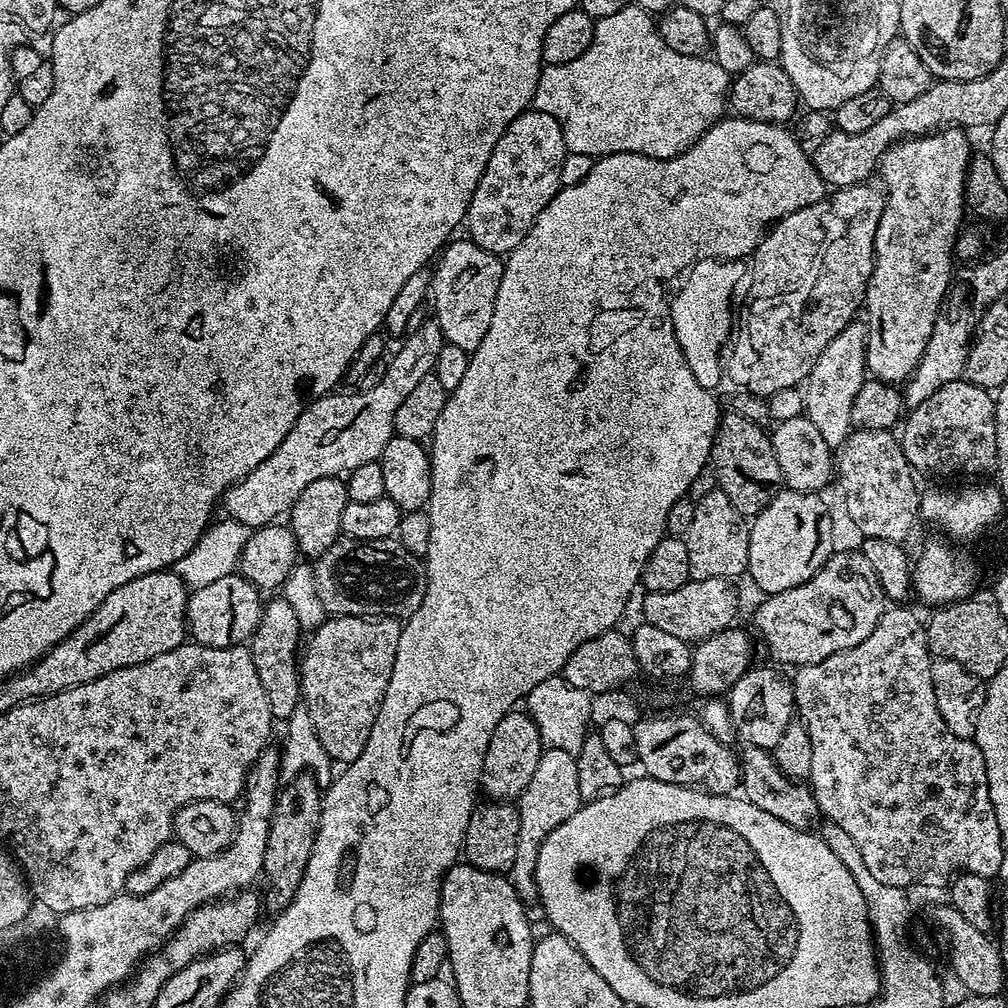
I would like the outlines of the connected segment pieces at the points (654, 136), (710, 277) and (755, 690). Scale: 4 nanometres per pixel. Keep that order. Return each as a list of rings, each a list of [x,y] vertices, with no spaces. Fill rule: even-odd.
[[[629,2],[625,8],[618,10],[618,14],[606,14],[606,18],[595,21],[595,25],[594,38],[590,42],[590,46],[581,56],[574,58],[574,62],[544,64],[541,67],[538,86],[531,103],[531,107],[535,111],[550,114],[550,118],[554,118],[554,122],[558,122],[558,126],[562,126],[562,138],[568,152],[586,154],[593,158],[610,154],[634,154],[655,160],[669,160],[675,156],[681,156],[691,144],[696,143],[717,120],[725,115],[726,97],[730,83],[728,72],[722,70],[722,66],[718,66],[716,61],[711,58],[687,56],[686,54],[678,54],[678,50],[670,50],[670,46],[666,46],[666,42],[660,37],[657,21],[646,10],[642,10],[634,2]]]
[[[743,259],[698,260],[687,271],[684,285],[669,299],[672,332],[694,378],[708,391],[713,391],[720,380],[723,381],[722,346],[727,345],[734,326],[730,304],[738,284],[745,281],[747,274],[748,266]]]
[[[771,667],[749,668],[748,672],[742,674],[742,678],[738,678],[738,682],[734,682],[734,686],[726,693],[733,733],[737,737],[740,735],[745,740],[743,742],[745,745],[769,750],[778,746],[782,734],[786,734],[786,726],[790,726],[796,712],[796,699],[791,679],[787,675],[784,677],[779,667]]]

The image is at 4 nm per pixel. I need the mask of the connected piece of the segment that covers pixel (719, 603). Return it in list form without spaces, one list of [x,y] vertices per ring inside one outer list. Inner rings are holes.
[[[726,578],[689,579],[686,586],[678,590],[665,592],[644,592],[643,623],[658,626],[665,634],[674,634],[689,642],[699,642],[721,632],[724,628],[733,627],[736,611],[740,608],[740,596],[736,593],[735,583]]]

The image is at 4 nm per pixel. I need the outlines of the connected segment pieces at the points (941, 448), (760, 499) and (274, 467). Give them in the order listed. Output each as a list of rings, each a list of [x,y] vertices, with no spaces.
[[[963,378],[950,382],[946,386],[942,386],[942,390],[934,390],[934,394],[930,394],[930,398],[926,398],[926,402],[922,402],[922,406],[911,409],[903,421],[903,428],[904,433],[899,433],[898,439],[908,459],[908,465],[917,473],[925,472],[928,476],[984,476],[987,472],[990,472],[990,474],[996,472],[996,451],[998,450],[996,402],[993,393],[989,389],[983,388],[982,386],[974,386],[969,380]]]
[[[728,410],[720,417],[720,425],[712,443],[710,466],[716,472],[716,487],[726,494],[726,498],[730,498],[730,502],[734,502],[734,510],[738,510],[745,518],[759,514],[776,497],[776,493],[781,491],[784,483],[782,470],[778,470],[778,458],[774,458],[772,437],[760,427],[757,421]]]
[[[428,318],[416,333],[408,334],[404,342],[405,344],[397,350],[396,357],[390,362],[387,361],[382,378],[373,388],[364,388],[359,390],[360,392],[348,390],[352,392],[344,392],[341,396],[318,396],[305,404],[298,422],[294,422],[290,434],[286,434],[278,450],[274,450],[274,454],[270,454],[266,462],[262,462],[250,474],[243,476],[237,484],[231,484],[226,489],[222,497],[222,508],[228,511],[225,513],[231,519],[245,524],[249,530],[263,528],[265,524],[279,521],[283,517],[280,515],[283,512],[285,515],[291,509],[298,494],[302,494],[302,490],[306,490],[310,482],[318,482],[318,478],[350,473],[358,466],[366,466],[366,462],[379,461],[382,450],[386,450],[386,442],[390,442],[396,431],[394,414],[398,414],[398,406],[406,402],[406,397],[412,393],[414,386],[418,386],[418,382],[422,382],[422,378],[435,373],[438,350],[442,350],[446,341],[436,319]]]

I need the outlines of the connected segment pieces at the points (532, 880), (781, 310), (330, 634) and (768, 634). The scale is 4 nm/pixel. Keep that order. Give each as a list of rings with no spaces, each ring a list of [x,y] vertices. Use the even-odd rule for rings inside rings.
[[[544,748],[534,775],[530,777],[530,786],[526,786],[518,801],[518,855],[514,857],[510,879],[521,900],[531,902],[537,899],[536,863],[542,842],[546,842],[548,835],[558,830],[558,826],[562,826],[562,822],[581,806],[575,755],[566,750]]]
[[[871,183],[855,184],[849,188],[837,188],[827,198],[814,202],[802,210],[794,210],[788,216],[782,216],[775,224],[767,229],[766,235],[774,246],[794,246],[800,244],[798,240],[804,240],[802,244],[806,248],[818,248],[818,258],[814,262],[814,278],[818,278],[820,268],[820,282],[816,282],[818,290],[798,290],[790,292],[788,296],[776,296],[774,292],[766,292],[766,288],[746,288],[747,296],[758,298],[760,310],[766,318],[768,330],[752,330],[752,338],[748,342],[754,342],[758,352],[731,352],[726,356],[726,376],[732,379],[737,389],[747,390],[758,398],[769,398],[778,390],[795,389],[795,384],[803,385],[811,372],[811,368],[822,354],[822,350],[830,345],[831,340],[854,320],[861,311],[864,303],[864,295],[870,282],[870,274],[874,270],[874,234],[878,228],[878,222],[884,213],[884,201],[886,199],[879,187],[871,188]],[[740,356],[752,356],[746,360],[752,362],[740,362]]]
[[[332,616],[325,624],[320,624],[316,628],[316,633],[312,637],[307,637],[302,648],[302,655],[298,660],[300,670],[300,695],[303,707],[307,708],[310,718],[314,722],[314,730],[322,742],[322,746],[328,751],[329,757],[333,761],[341,760],[341,765],[347,766],[362,754],[366,746],[366,738],[370,738],[370,730],[374,726],[374,718],[380,709],[382,698],[386,694],[386,686],[390,682],[390,670],[394,670],[394,654],[398,654],[398,638],[400,637],[401,621],[394,616]]]
[[[863,551],[835,552],[828,561],[820,567],[806,582],[794,586],[790,590],[773,592],[763,597],[764,601],[756,608],[756,628],[773,656],[775,663],[780,666],[792,664],[813,664],[822,662],[822,658],[830,658],[830,654],[838,654],[838,650],[850,650],[850,646],[858,646],[870,630],[878,622],[878,618],[886,607],[886,597],[878,574],[874,574],[874,566],[864,557]]]

